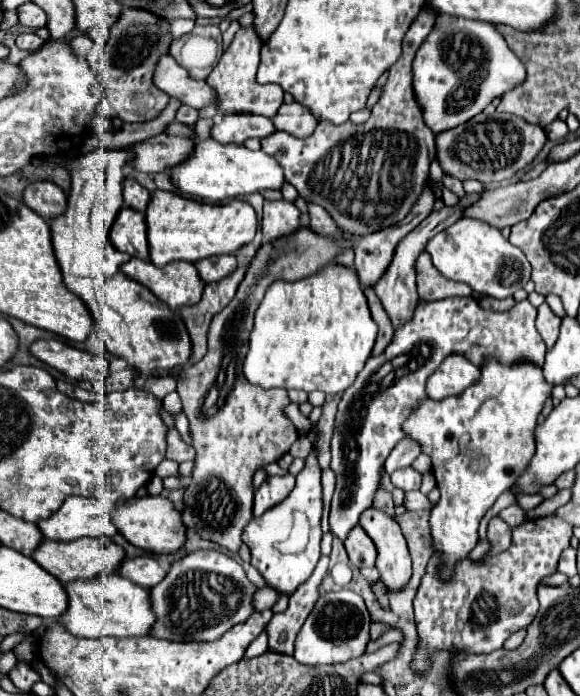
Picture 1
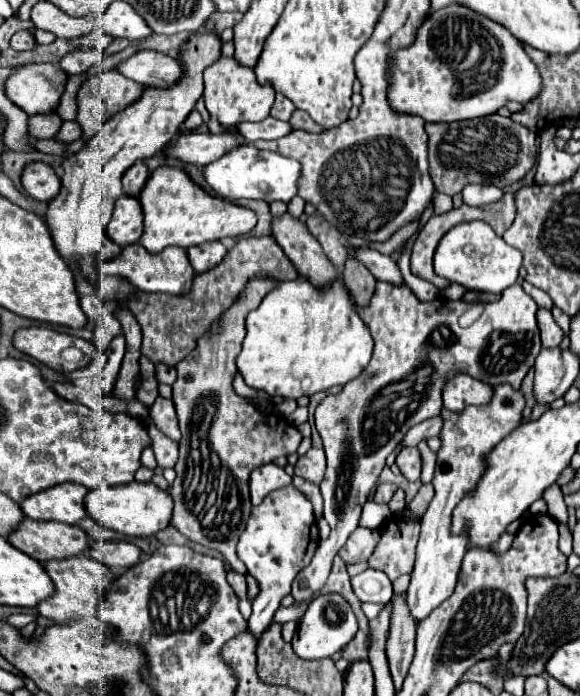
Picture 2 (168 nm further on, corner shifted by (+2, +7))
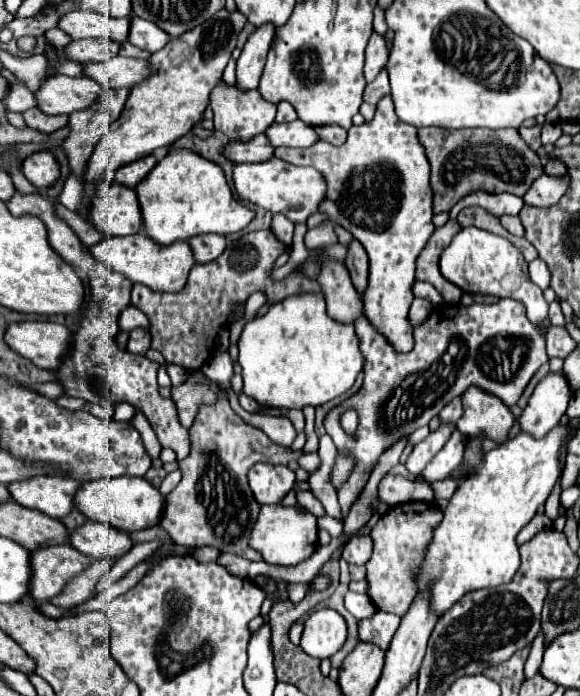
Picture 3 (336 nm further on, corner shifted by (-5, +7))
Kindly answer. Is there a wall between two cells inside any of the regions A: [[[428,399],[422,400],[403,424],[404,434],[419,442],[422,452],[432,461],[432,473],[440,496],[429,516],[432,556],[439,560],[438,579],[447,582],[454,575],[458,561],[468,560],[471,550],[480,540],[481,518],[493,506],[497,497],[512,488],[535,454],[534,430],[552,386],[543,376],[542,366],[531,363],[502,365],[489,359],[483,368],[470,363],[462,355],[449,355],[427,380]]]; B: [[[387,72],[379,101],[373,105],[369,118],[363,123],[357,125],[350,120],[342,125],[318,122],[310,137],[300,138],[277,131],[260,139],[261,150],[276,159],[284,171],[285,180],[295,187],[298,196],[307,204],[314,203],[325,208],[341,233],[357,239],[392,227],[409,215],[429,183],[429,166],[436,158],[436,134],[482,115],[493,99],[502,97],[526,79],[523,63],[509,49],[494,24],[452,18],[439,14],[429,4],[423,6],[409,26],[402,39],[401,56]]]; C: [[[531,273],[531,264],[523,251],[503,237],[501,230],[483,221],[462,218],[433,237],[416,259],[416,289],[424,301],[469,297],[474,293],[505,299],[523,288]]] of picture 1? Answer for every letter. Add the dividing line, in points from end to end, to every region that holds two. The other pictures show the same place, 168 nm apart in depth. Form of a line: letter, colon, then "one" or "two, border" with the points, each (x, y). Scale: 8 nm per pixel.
A: two, border (480, 368), (480, 375), (476, 381), (461, 393), (447, 396), (441, 400), (428, 398)
B: two, border (440, 14), (416, 50), (411, 63), (412, 91), (422, 118), (434, 135)
C: two, border (424, 251), (430, 256), (432, 265), (441, 274), (447, 278), (464, 282), (474, 292)

